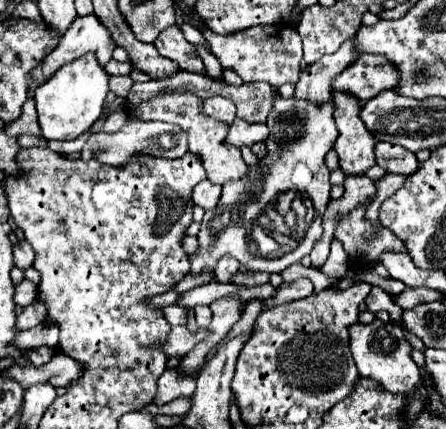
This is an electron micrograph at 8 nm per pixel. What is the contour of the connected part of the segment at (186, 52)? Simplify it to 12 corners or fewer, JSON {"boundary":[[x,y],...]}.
{"boundary":[[179,26],[155,40],[161,56],[177,60],[181,70],[205,74],[203,62],[183,38]]}

